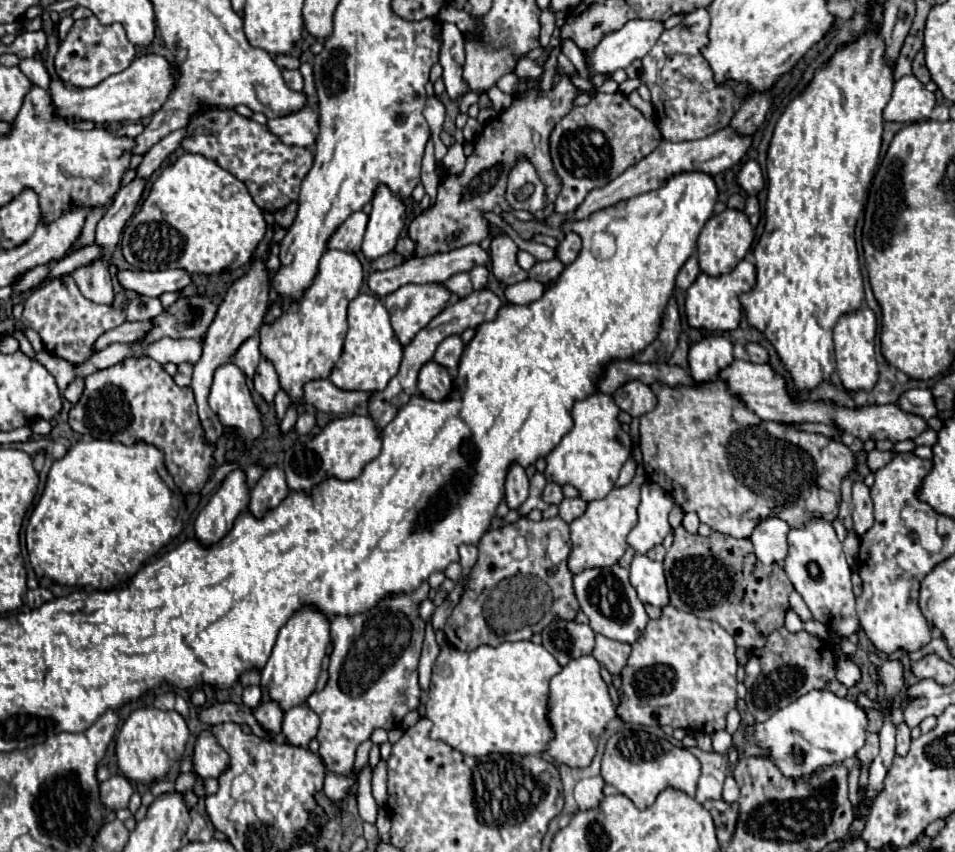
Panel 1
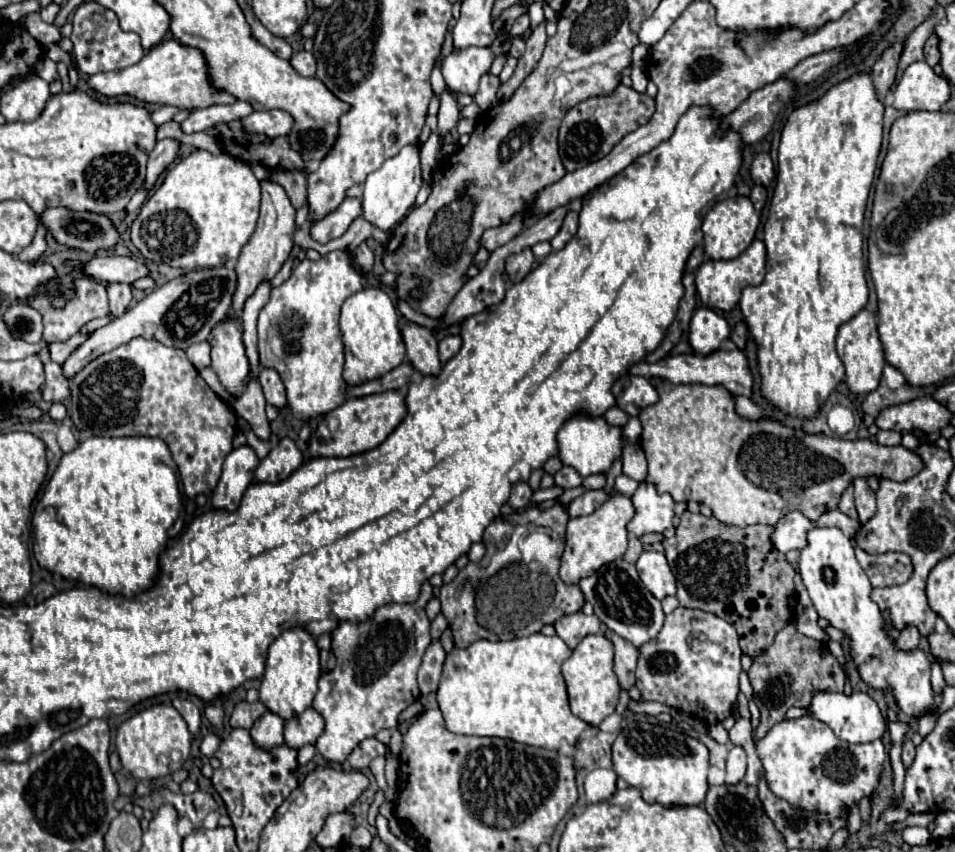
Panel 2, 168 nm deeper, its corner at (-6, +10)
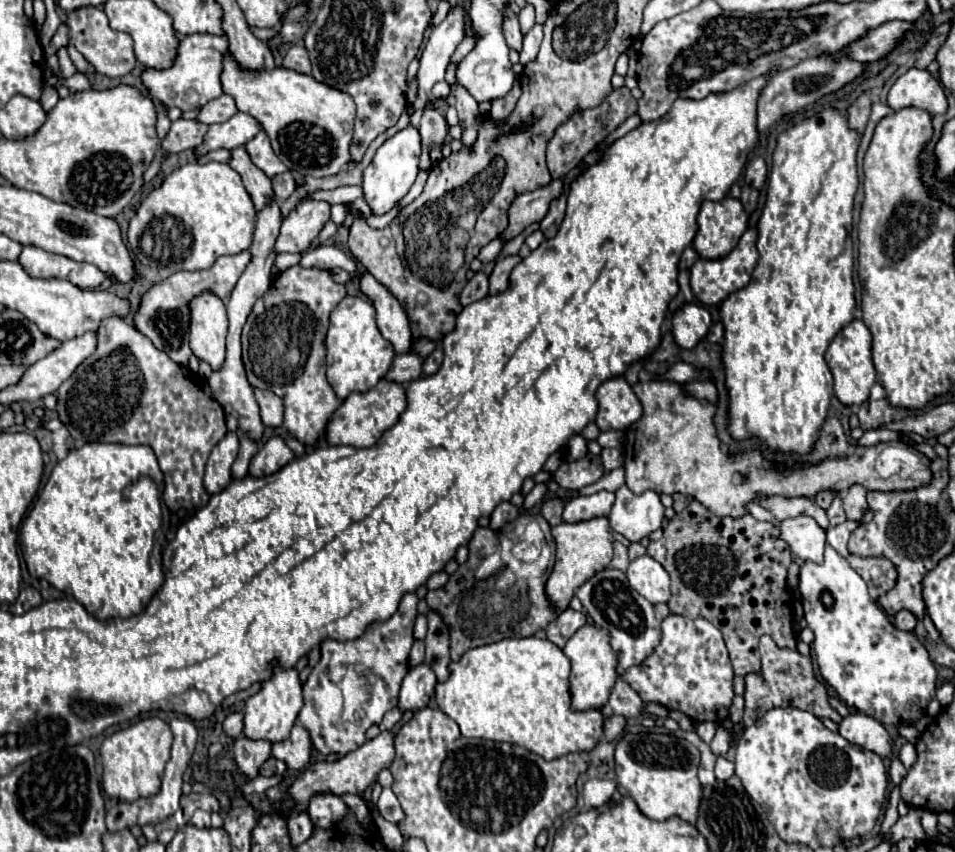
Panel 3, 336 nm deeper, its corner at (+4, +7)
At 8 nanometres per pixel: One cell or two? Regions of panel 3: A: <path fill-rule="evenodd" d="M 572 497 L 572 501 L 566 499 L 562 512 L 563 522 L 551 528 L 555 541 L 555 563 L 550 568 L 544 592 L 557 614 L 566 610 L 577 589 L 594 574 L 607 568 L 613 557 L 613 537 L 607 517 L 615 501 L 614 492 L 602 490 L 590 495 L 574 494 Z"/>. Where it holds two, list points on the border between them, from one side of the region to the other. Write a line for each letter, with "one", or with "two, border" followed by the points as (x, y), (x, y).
A: two, border (606, 517), (595, 516), (578, 522), (563, 522)

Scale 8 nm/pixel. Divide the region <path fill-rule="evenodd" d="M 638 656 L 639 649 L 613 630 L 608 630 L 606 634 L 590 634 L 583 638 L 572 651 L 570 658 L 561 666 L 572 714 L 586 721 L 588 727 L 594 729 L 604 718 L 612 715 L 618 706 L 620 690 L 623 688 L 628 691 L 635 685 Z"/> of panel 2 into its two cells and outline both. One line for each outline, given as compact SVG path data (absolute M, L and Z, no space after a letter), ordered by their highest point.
M613 630L606 632L608 640L614 646L613 670L618 677L621 689L628 691L635 685L635 671L639 649L632 642L618 636Z
M590 634L581 640L572 651L570 658L561 666L572 714L586 721L588 727L594 729L602 723L604 718L612 715L618 706L621 687L613 670L613 657L614 646L608 640L607 635Z

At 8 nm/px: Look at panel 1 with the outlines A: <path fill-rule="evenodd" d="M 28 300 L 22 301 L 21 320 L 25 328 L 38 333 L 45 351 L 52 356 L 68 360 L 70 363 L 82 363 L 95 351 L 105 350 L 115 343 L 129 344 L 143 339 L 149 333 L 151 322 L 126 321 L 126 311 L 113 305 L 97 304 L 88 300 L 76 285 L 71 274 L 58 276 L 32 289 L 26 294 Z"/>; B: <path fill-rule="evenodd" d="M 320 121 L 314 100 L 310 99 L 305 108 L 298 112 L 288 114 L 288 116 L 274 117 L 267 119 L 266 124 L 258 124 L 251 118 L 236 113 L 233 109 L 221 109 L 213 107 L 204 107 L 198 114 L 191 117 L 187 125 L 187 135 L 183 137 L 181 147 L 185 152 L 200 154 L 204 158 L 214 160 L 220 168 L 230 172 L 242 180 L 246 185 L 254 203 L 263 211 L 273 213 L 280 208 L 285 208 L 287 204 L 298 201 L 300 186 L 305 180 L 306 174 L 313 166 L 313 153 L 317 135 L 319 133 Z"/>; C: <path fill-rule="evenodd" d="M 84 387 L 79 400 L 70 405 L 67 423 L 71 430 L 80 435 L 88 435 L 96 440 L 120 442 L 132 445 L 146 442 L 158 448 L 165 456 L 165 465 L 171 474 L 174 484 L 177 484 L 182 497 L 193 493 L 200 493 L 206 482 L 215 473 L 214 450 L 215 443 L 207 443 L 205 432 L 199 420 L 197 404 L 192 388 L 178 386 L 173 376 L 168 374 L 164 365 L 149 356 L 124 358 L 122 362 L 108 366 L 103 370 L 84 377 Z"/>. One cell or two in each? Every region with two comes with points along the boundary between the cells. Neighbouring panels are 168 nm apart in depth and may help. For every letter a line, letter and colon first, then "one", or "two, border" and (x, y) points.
A: two, border (125, 321), (104, 331), (93, 342), (92, 349), (94, 351)
B: two, border (265, 124), (283, 143), (311, 148)
C: one

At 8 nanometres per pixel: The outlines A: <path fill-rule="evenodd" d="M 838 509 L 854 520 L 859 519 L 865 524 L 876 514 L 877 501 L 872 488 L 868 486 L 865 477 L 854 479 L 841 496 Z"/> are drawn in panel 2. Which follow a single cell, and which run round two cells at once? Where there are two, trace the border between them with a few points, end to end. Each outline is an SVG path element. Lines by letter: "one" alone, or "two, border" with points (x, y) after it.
A: two, border (853, 483), (852, 495), (859, 518)

